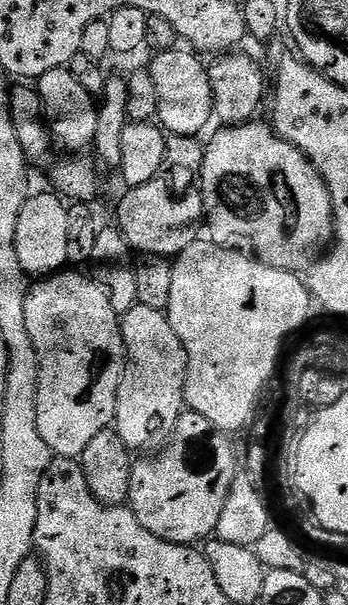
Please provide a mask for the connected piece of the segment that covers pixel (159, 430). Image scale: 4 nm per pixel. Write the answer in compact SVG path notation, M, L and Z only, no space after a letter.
M136 305L121 317L123 328L123 380L117 389L113 429L132 453L159 453L170 444L179 418L185 414L187 354L177 341L173 325L157 309Z

